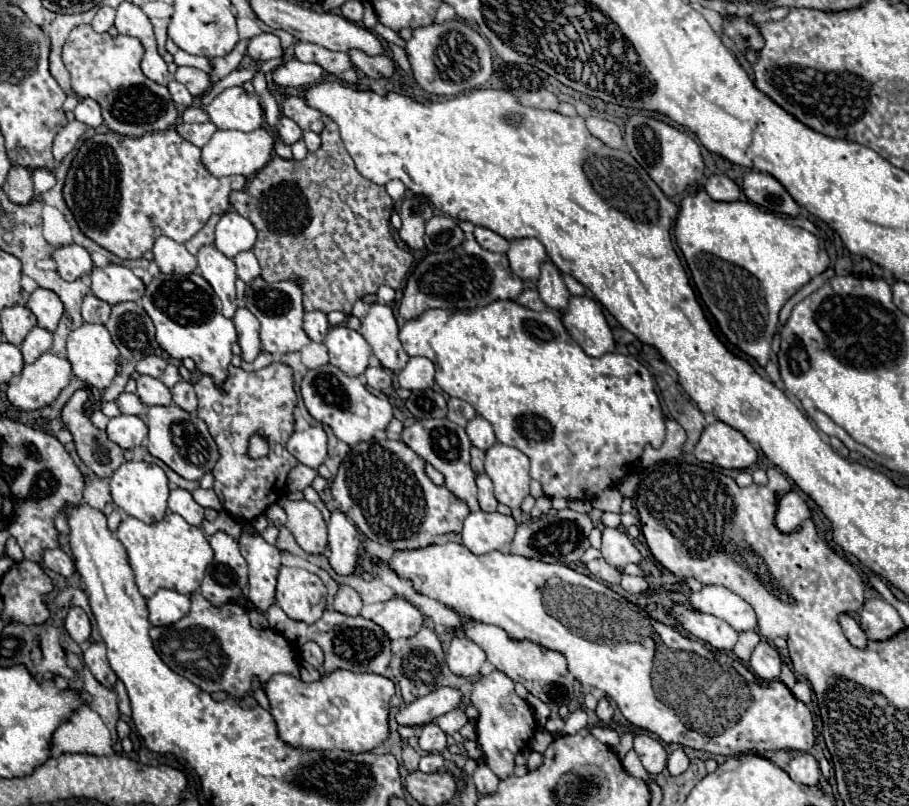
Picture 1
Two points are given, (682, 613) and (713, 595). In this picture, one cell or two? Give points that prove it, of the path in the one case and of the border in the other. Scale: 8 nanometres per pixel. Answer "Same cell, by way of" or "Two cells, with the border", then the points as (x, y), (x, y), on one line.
Two cells, with the border (691, 609), (703, 612), (704, 614), (711, 614), (716, 616), (716, 618), (720, 618), (720, 620), (724, 620), (738, 633)

